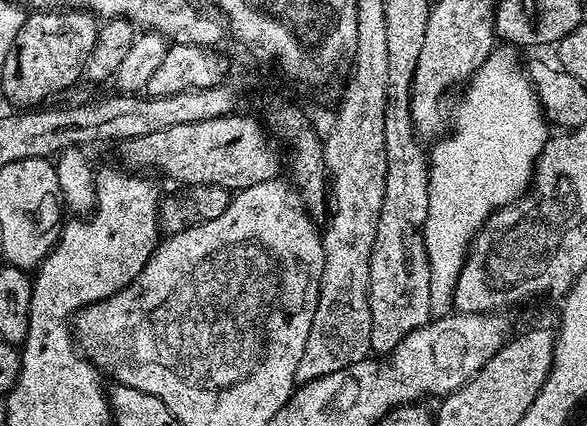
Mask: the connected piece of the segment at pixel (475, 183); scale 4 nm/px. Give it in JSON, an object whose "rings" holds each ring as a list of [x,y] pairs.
{"rings":[[[511,47],[496,48],[471,74],[465,85],[467,90],[463,93],[463,102],[455,109],[455,130],[448,137],[440,136],[434,142],[435,150],[430,150],[429,153],[429,211],[423,220],[421,232],[423,252],[427,256],[430,273],[431,312],[435,315],[447,315],[452,312],[455,284],[461,275],[463,261],[467,258],[468,245],[496,209],[504,209],[523,196],[531,183],[535,163],[543,154],[543,148],[549,140],[549,122],[542,105],[539,104],[539,96],[535,94],[535,86],[531,84],[530,76],[524,70],[523,73],[519,70],[519,61],[515,58],[515,53],[516,50]]]}

